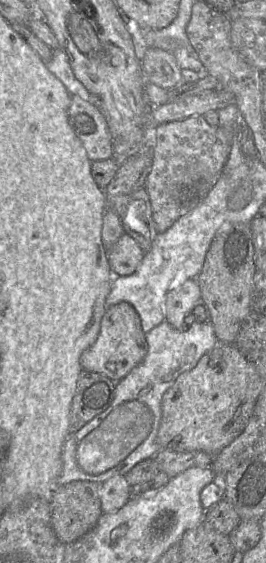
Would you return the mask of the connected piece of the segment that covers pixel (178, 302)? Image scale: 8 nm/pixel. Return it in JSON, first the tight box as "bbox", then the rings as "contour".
{"bbox":[165,278,201,329],"contour":[[[195,278],[186,279],[167,293],[165,320],[176,329],[181,329],[185,316],[201,300],[201,289]]]}

